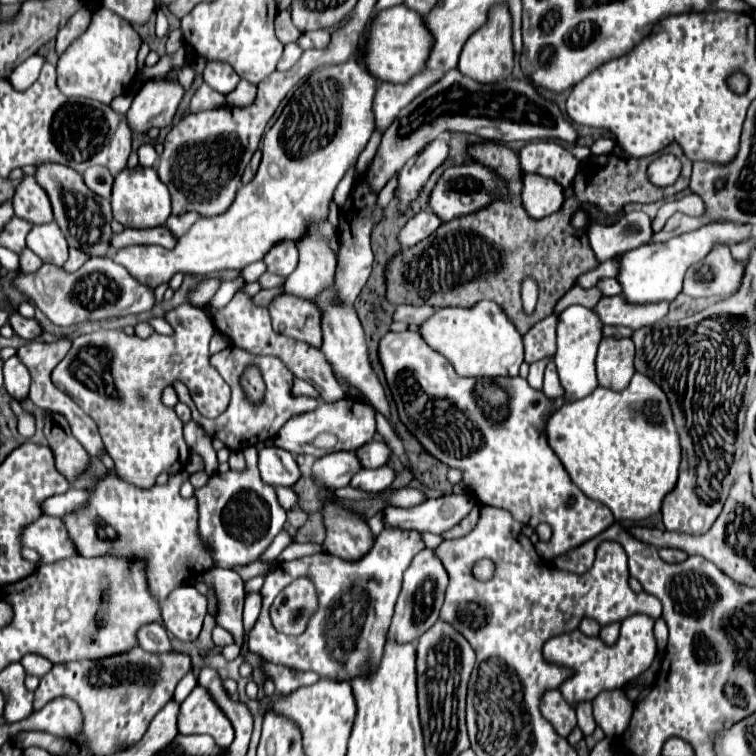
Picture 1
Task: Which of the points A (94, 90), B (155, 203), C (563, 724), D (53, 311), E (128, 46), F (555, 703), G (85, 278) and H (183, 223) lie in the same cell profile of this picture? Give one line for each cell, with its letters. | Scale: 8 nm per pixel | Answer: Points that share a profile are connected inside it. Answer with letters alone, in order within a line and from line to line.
A E
B
C F
D G
H

